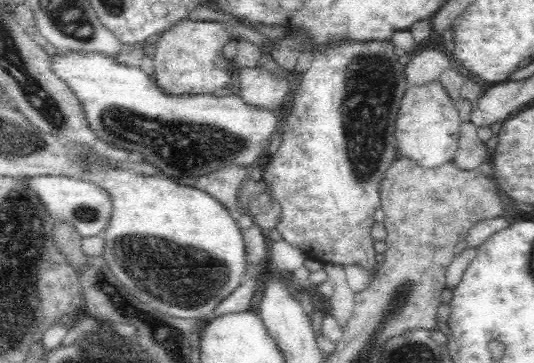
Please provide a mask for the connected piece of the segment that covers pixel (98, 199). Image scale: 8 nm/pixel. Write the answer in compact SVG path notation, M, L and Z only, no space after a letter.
M35 176L28 179L28 187L40 197L50 217L72 224L83 237L100 235L111 224L112 197L106 189L90 180L76 180L67 176Z

